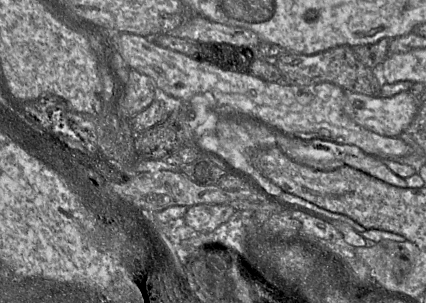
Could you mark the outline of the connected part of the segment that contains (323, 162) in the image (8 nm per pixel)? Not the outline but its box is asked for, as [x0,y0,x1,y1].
[292,138,407,188]

